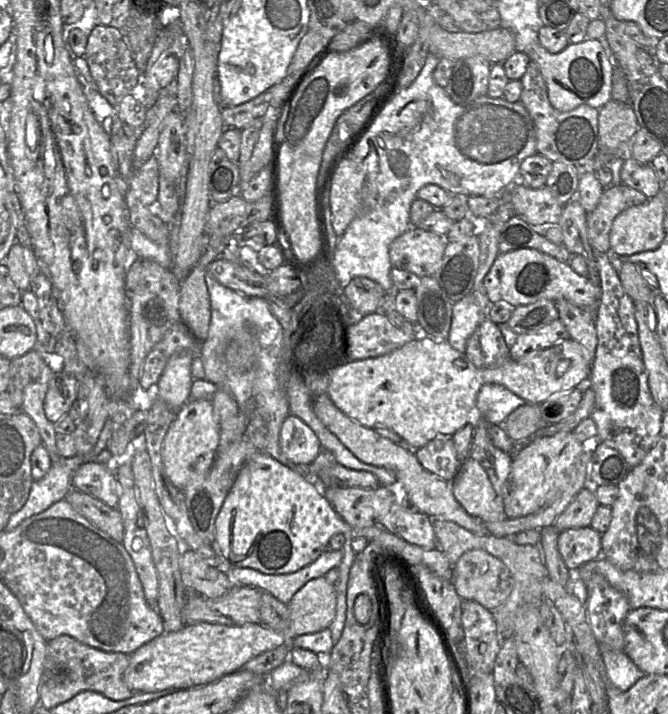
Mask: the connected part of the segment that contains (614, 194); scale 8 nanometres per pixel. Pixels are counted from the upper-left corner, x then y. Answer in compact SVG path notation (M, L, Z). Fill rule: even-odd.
M620 184L604 189L597 207L587 213L587 236L591 247L610 250L610 231L614 219L624 210L644 204L648 198L640 191Z

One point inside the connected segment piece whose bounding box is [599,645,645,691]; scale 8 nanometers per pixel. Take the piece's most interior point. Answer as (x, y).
(621, 671)

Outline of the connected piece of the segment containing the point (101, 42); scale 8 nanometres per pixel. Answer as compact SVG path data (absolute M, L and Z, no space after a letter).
M95 25L88 36L84 57L99 92L115 107L118 107L122 99L131 94L142 82L142 76L139 74L128 44L117 27Z

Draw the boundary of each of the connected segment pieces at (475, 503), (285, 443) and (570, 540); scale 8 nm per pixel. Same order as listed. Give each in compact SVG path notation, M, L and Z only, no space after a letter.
M468 457L451 481L455 499L470 515L483 522L506 519L503 499L498 497L481 464Z
M288 415L280 430L283 454L296 466L308 467L322 450L315 432L300 418Z
M591 526L570 528L560 532L558 551L569 570L577 570L602 555L602 534Z

